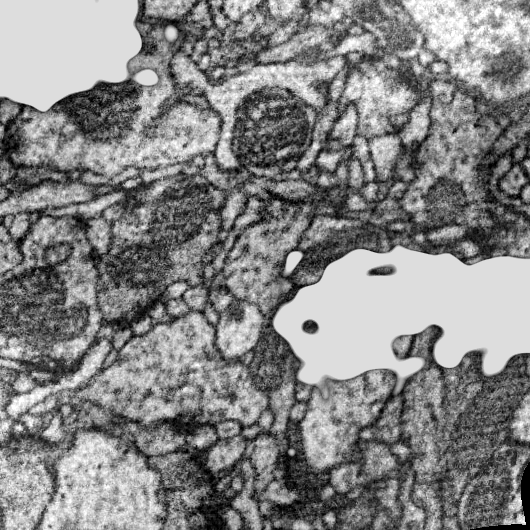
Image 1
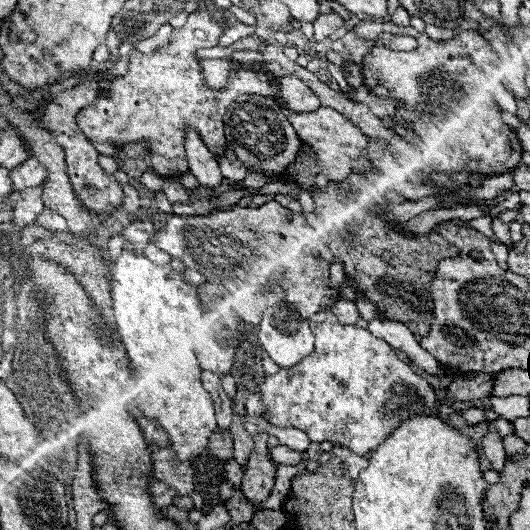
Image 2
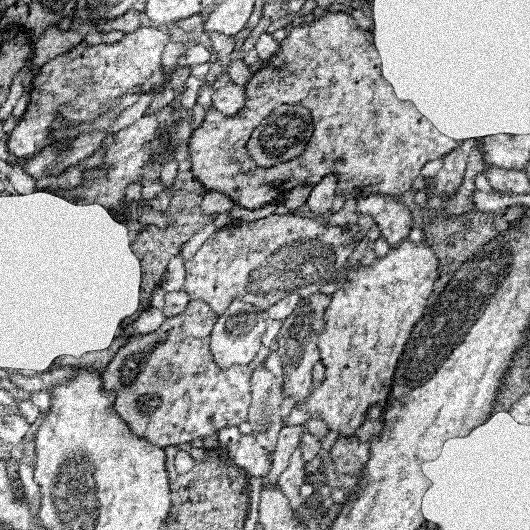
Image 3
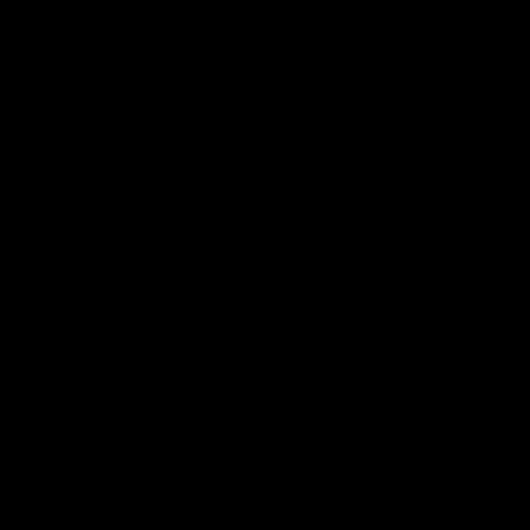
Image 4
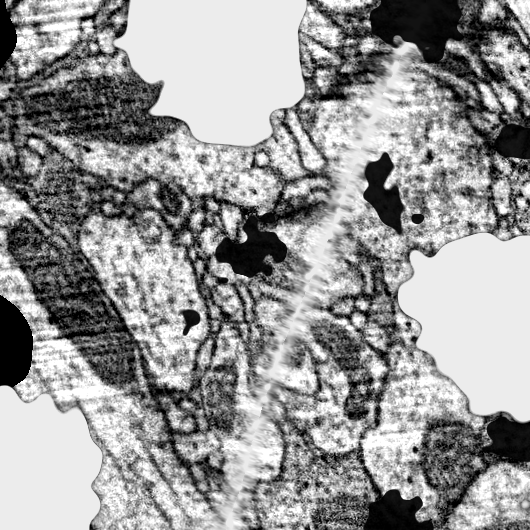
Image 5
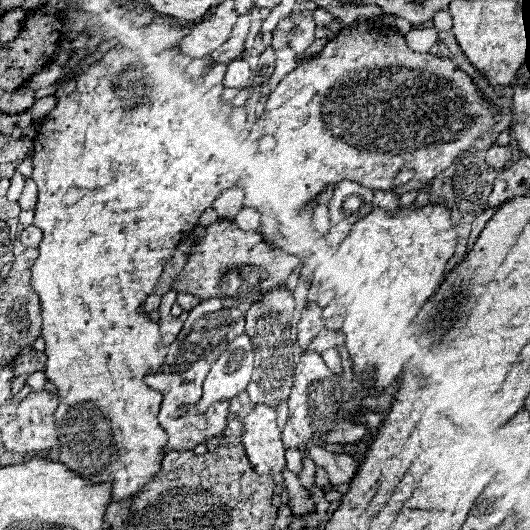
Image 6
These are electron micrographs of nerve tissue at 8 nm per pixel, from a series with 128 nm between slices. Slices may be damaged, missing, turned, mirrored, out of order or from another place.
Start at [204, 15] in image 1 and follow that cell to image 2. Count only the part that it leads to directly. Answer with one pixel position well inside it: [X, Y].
[325, 25]

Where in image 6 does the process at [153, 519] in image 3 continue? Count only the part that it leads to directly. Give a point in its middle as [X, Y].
[125, 164]

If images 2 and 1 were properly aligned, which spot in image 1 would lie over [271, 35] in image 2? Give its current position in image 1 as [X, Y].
[264, 40]

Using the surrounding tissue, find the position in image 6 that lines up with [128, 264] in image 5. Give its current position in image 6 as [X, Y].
[399, 267]

